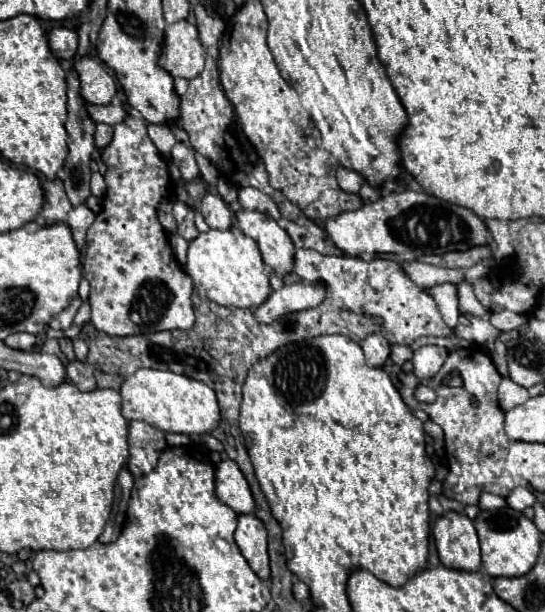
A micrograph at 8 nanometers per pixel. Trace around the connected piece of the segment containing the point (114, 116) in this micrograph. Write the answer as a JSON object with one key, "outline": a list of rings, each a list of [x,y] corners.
{"outline":[[[86,104],[88,108],[88,114],[94,122],[104,122],[104,124],[118,124],[124,120],[126,112],[120,104],[108,104],[108,106],[94,106],[94,104]]]}

